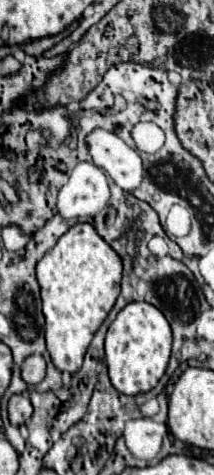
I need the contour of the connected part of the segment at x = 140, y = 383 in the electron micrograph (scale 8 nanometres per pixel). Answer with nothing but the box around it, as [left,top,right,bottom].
[106,303,172,395]

